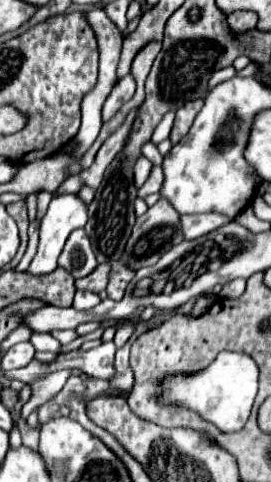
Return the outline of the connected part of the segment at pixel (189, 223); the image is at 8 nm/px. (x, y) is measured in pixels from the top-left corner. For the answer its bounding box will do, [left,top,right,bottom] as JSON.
[183,213,231,239]

